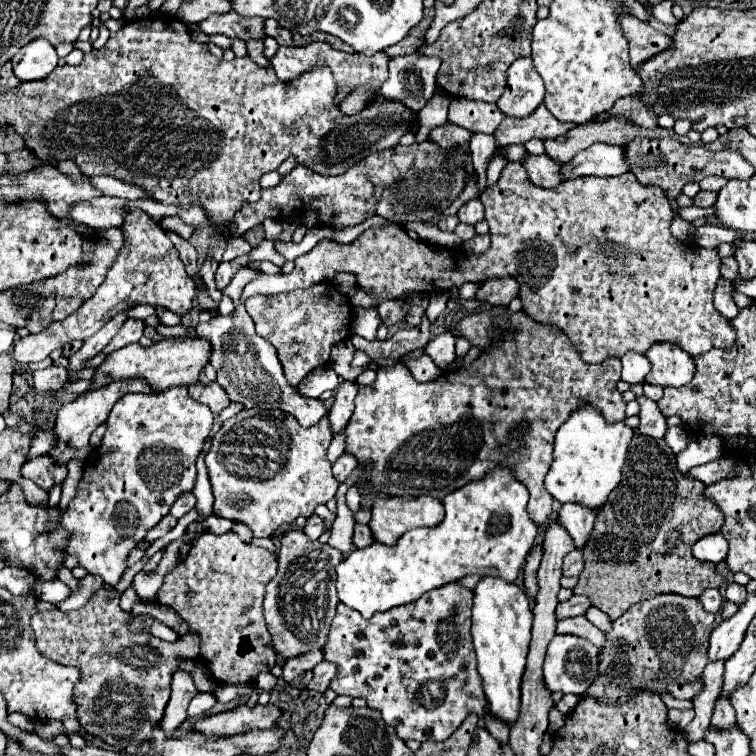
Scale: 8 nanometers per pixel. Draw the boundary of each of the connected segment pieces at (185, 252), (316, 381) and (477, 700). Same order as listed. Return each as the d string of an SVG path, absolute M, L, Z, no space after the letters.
M167 232L167 236L169 236L169 240L173 242L175 250L179 252L179 258L181 258L181 262L185 264L187 272L193 276L193 274L197 272L197 252L195 252L193 244L187 242L187 240L183 240L183 238L177 236L175 232Z
M329 366L315 368L299 386L297 392L307 398L319 398L325 390L335 390L339 386L339 376Z
M459 582L447 584L445 588L435 588L415 600L415 604L405 604L391 608L387 612L377 612L365 620L353 608L345 604L337 606L337 616L329 630L329 642L323 650L325 660L337 666L337 676L331 682L331 688L337 695L351 698L365 698L369 708L379 710L383 720L397 730L397 736L403 740L447 740L469 714L477 714L485 720L485 728L501 742L509 740L509 728L495 718L489 718L485 712L485 696L481 678L477 674L477 660L471 642L471 606L473 592L461 586Z

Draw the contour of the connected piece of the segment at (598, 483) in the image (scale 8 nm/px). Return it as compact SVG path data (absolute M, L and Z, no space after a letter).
M581 404L579 410L559 428L555 436L553 464L545 478L547 492L561 504L573 502L591 510L599 510L607 496L619 486L621 468L627 458L627 448L633 438L633 430L625 422L609 424L601 412L589 404Z

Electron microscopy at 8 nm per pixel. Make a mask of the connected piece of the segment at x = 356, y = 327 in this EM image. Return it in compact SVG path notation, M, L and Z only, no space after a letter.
M353 306L353 332L367 338L367 340L375 340L377 328L379 328L379 314L377 314L377 306Z

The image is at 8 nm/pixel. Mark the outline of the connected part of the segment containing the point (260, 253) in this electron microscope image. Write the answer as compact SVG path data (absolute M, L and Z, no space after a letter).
M264 239L261 244L249 253L251 261L269 261L279 267L286 263L285 258L278 254L274 247L274 241Z

